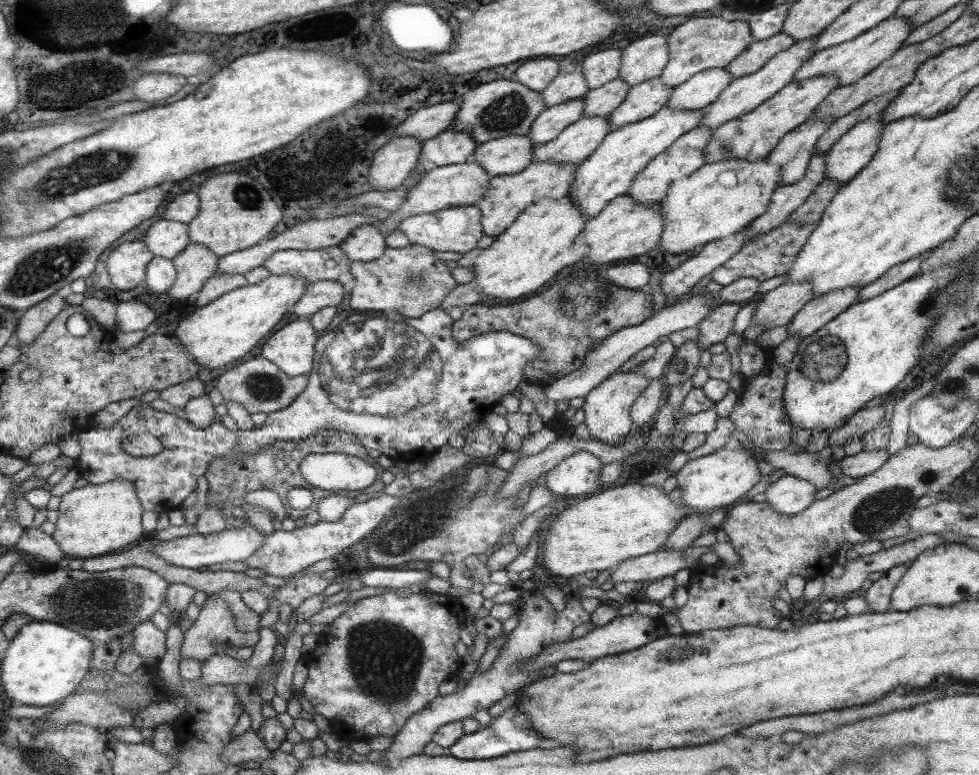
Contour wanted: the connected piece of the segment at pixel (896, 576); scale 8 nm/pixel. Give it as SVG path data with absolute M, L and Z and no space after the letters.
M910 563L900 564L884 572L884 576L874 581L866 592L866 604L873 613L886 612L892 600L894 587L902 580L902 576L910 567Z

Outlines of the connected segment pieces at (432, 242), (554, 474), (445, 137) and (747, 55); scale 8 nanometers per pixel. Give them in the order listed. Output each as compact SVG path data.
M475 206L453 207L431 214L410 216L410 218L400 222L399 230L408 237L412 245L428 247L432 251L457 252L462 255L478 248L478 241L484 236L483 227L481 226L481 213Z
M580 449L550 469L542 481L555 497L580 496L602 487L600 475L603 468L601 458Z
M446 130L434 138L423 141L421 156L434 162L437 167L460 164L471 160L477 146L478 142L472 136L464 132Z
M784 33L776 34L776 36L766 38L766 40L754 40L753 44L726 68L728 72L732 72L734 79L754 74L772 57L788 50L795 41L795 39L790 38L790 35Z

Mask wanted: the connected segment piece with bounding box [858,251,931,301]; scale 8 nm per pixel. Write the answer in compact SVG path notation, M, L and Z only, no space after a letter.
M931 251L929 253L921 253L910 261L894 266L889 273L883 274L877 281L862 287L860 293L858 293L858 301L870 300L870 297L880 296L882 292L886 292L890 288L902 284L904 280L914 277L920 271L921 262L929 258L930 255Z

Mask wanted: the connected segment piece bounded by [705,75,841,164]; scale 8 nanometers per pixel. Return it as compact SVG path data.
M819 75L803 81L794 80L776 96L770 97L765 104L715 129L713 140L710 140L710 144L705 148L706 164L730 160L730 158L750 160L750 162L766 159L777 148L778 141L782 140L786 133L793 132L797 126L808 121L825 102L826 97L840 85L841 79L836 76Z

